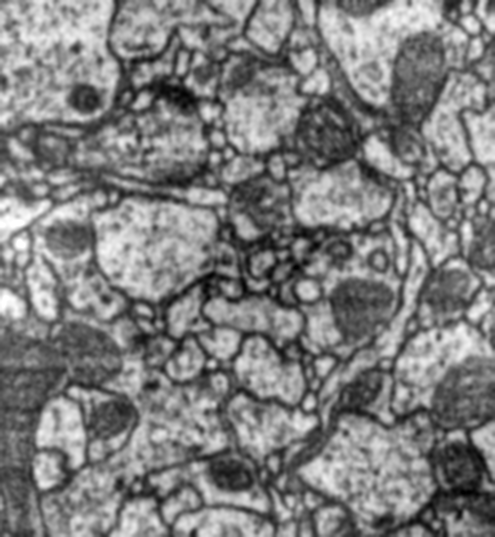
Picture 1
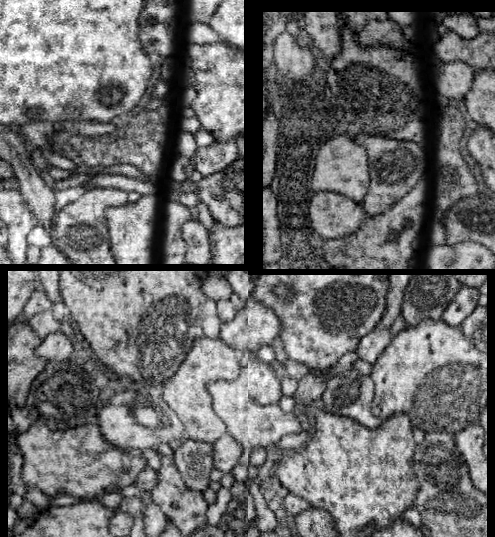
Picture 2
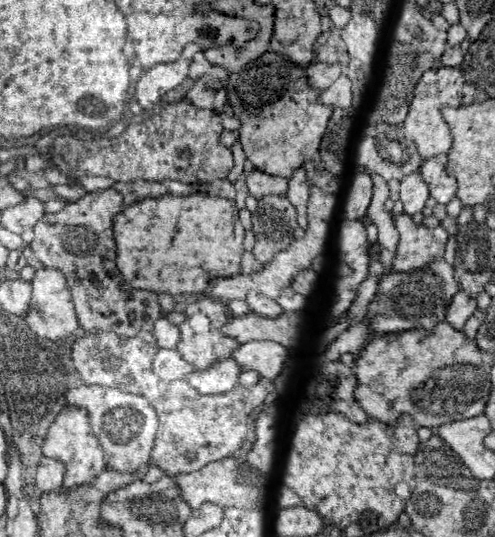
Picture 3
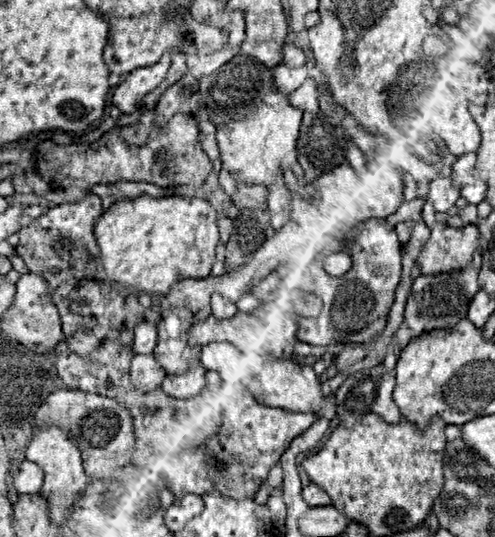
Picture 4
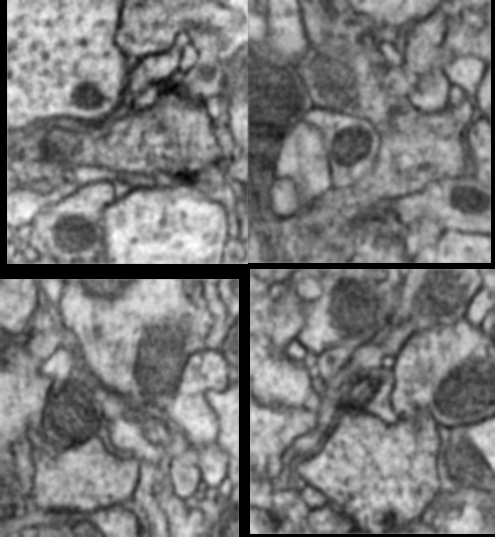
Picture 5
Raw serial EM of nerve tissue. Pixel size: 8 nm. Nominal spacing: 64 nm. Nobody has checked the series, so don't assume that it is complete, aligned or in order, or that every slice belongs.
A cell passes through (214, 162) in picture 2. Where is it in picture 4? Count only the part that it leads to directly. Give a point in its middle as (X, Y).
(247, 196)

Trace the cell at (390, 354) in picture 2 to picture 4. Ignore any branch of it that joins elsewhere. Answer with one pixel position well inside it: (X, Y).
(456, 374)

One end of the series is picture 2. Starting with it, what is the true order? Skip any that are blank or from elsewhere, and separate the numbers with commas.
2, 1, 5, 3, 4

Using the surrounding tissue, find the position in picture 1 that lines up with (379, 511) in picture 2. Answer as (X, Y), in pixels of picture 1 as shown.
(397, 506)

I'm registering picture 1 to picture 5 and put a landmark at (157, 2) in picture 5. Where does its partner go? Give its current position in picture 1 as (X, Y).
(150, 7)

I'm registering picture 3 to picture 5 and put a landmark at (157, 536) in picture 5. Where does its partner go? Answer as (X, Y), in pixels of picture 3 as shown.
(387, 251)

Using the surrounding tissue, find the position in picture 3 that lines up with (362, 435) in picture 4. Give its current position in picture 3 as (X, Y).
(327, 436)

